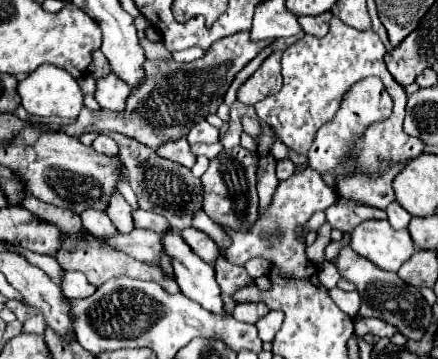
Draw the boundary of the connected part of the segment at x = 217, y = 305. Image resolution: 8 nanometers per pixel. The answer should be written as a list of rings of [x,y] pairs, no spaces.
[[[169,231],[163,235],[163,245],[167,255],[173,259],[173,271],[175,281],[181,289],[181,293],[193,301],[197,301],[201,307],[215,315],[229,315],[221,301],[221,291],[215,281],[213,267],[207,265],[203,259],[199,259],[189,245],[181,239],[179,231]]]

